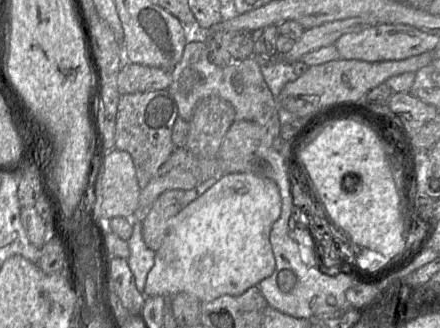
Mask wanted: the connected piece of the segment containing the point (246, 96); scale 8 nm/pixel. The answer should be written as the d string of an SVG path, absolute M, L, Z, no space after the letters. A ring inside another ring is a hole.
M202 38L187 42L181 60L171 69L171 83L168 87L173 96L179 117L190 121L197 103L209 95L218 95L229 101L235 109L235 120L247 120L265 125L277 112L277 98L269 90L261 73L257 55L248 57L226 67L210 62L207 48Z

